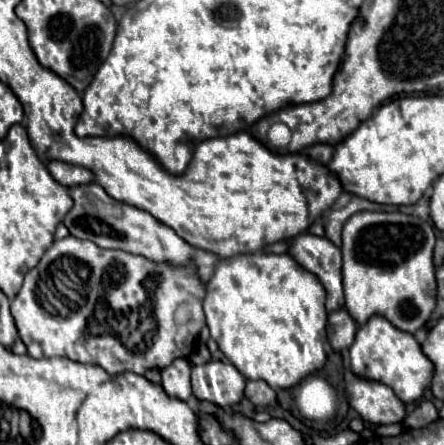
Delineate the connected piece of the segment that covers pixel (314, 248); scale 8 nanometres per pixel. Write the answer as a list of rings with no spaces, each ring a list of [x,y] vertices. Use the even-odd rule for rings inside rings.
[[[311,233],[307,235],[299,235],[295,239],[291,239],[291,255],[295,255],[295,259],[299,259],[299,263],[303,263],[303,267],[307,267],[307,271],[311,271],[313,275],[319,275],[319,281],[325,287],[327,293],[327,311],[337,311],[345,307],[345,299],[343,299],[343,285],[341,285],[341,251],[339,247],[335,247],[327,237],[315,237]]]

